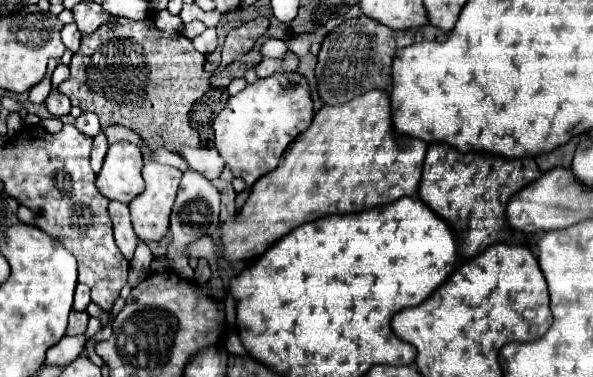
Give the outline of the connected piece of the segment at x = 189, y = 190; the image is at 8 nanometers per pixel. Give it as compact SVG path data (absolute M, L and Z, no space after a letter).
M187 170L183 174L183 180L181 180L181 186L179 186L179 192L177 192L177 198L175 198L175 204L173 204L173 214L171 214L171 234L173 234L173 242L169 246L169 262L171 262L171 268L185 280L191 280L193 278L193 270L189 268L189 258L183 254L185 248L199 240L201 236L209 236L213 232L217 232L219 228L219 200L221 200L221 194L219 190L199 172L195 170Z

